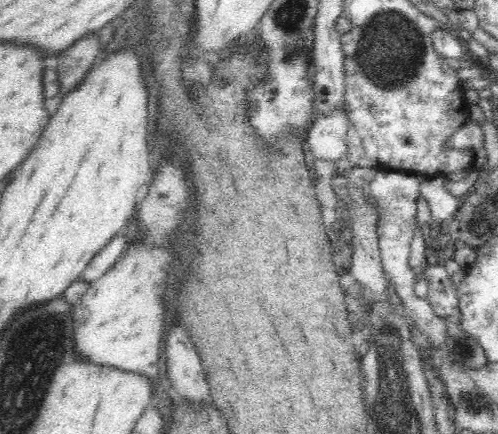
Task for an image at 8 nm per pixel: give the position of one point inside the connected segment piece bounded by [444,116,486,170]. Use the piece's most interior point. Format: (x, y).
(470, 137)

